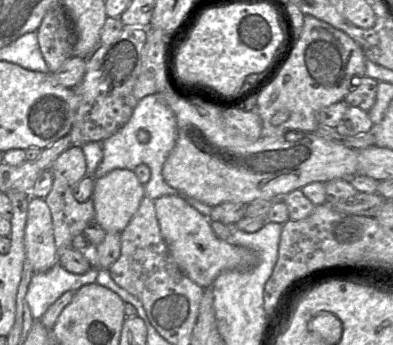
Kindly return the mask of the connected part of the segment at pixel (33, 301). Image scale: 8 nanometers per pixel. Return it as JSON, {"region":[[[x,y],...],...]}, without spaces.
{"region":[[[57,262],[46,272],[35,272],[26,294],[26,301],[34,320],[40,319],[66,291],[77,291],[86,284],[96,283],[98,269],[91,266],[84,274],[74,274]]]}

